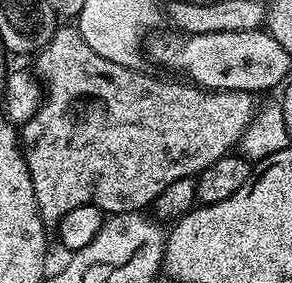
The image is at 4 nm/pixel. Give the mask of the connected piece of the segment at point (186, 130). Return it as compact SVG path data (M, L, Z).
M58 27L52 39L35 54L35 61L37 61L35 73L43 86L43 100L39 111L31 115L26 125L20 126L19 140L27 163L27 171L31 171L31 184L35 187L35 203L39 203L39 215L47 223L59 223L63 215L67 215L67 211L75 211L75 207L84 205L99 207L106 215L148 210L154 204L156 197L166 191L171 183L178 182L184 177L197 177L204 169L211 167L215 159L232 154L238 148L241 136L255 119L259 108L258 98L247 91L227 91L226 89L210 91L192 83L186 83L184 80L181 80L183 82L168 81L165 77L152 77L149 73L141 73L140 68L128 69L119 63L111 63L111 59L103 59L103 55L95 55L95 51L91 51L91 47L83 43L83 35L75 27L69 27L69 29Z

